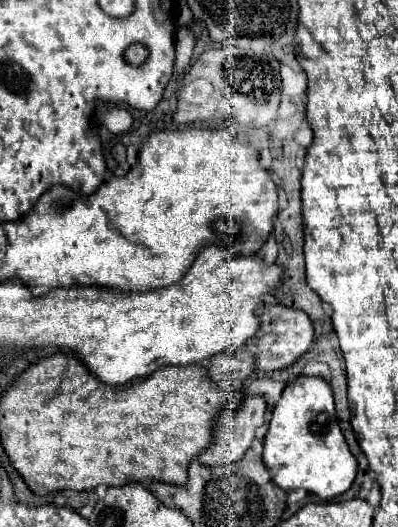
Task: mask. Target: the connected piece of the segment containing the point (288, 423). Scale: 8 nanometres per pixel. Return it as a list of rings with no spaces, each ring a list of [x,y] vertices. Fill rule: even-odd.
[[[299,375],[285,387],[265,435],[263,461],[273,481],[285,491],[303,487],[321,499],[333,499],[353,485],[357,461],[341,433],[333,391],[325,379]]]

